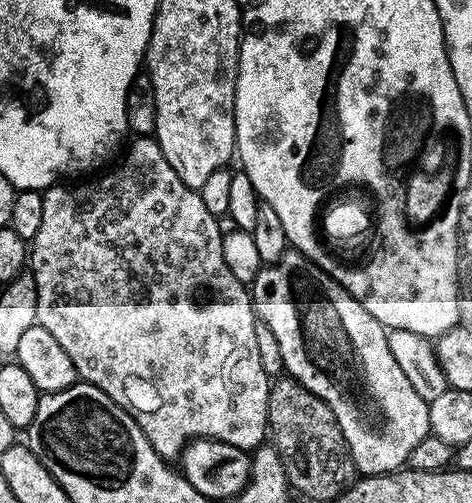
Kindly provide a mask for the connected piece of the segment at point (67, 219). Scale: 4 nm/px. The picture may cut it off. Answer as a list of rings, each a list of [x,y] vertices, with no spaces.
[[[154,135],[141,136],[132,141],[131,145],[126,145],[128,148],[123,161],[112,172],[104,171],[99,174],[104,176],[84,179],[87,180],[84,184],[56,182],[43,192],[41,226],[29,244],[29,271],[37,282],[37,322],[49,330],[49,334],[57,338],[61,350],[69,354],[76,377],[97,386],[97,390],[109,394],[117,406],[126,410],[137,426],[141,426],[145,438],[149,438],[149,446],[153,446],[153,450],[157,450],[164,460],[174,461],[174,456],[176,459],[186,444],[198,439],[229,442],[229,446],[237,446],[241,451],[250,453],[269,436],[267,411],[272,386],[272,381],[265,374],[265,366],[261,366],[261,354],[257,354],[257,317],[251,293],[227,265],[223,236],[219,233],[220,221],[205,208],[201,192],[185,186],[185,182],[177,178],[177,170],[169,166],[169,158],[165,158]]]

